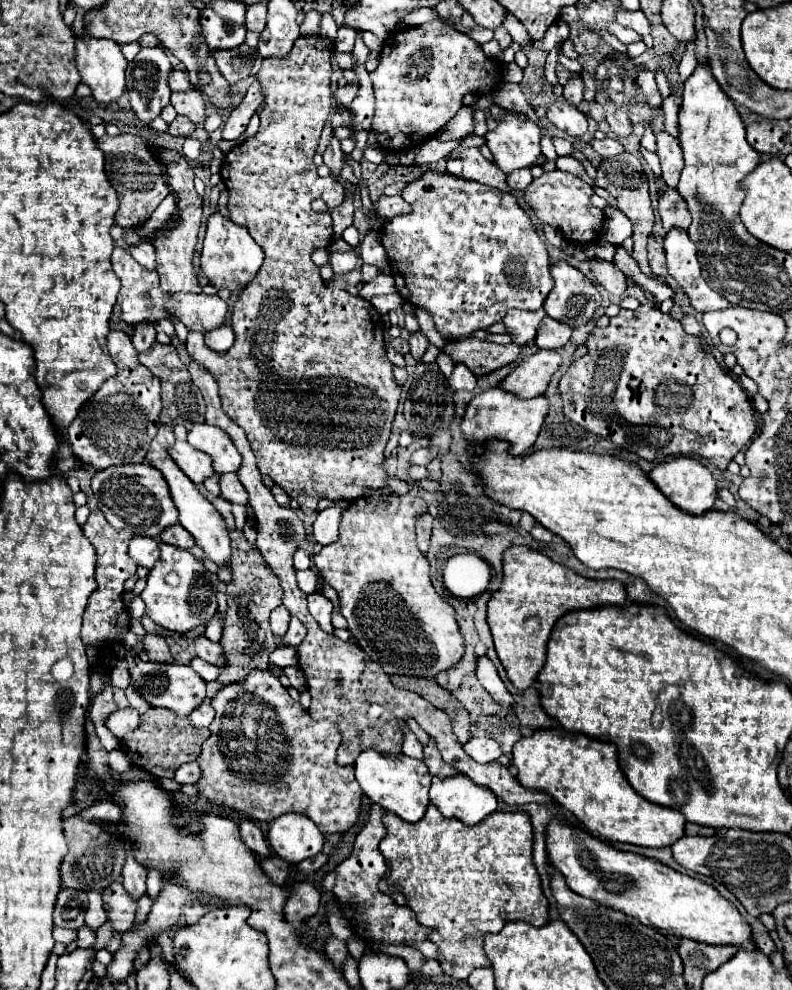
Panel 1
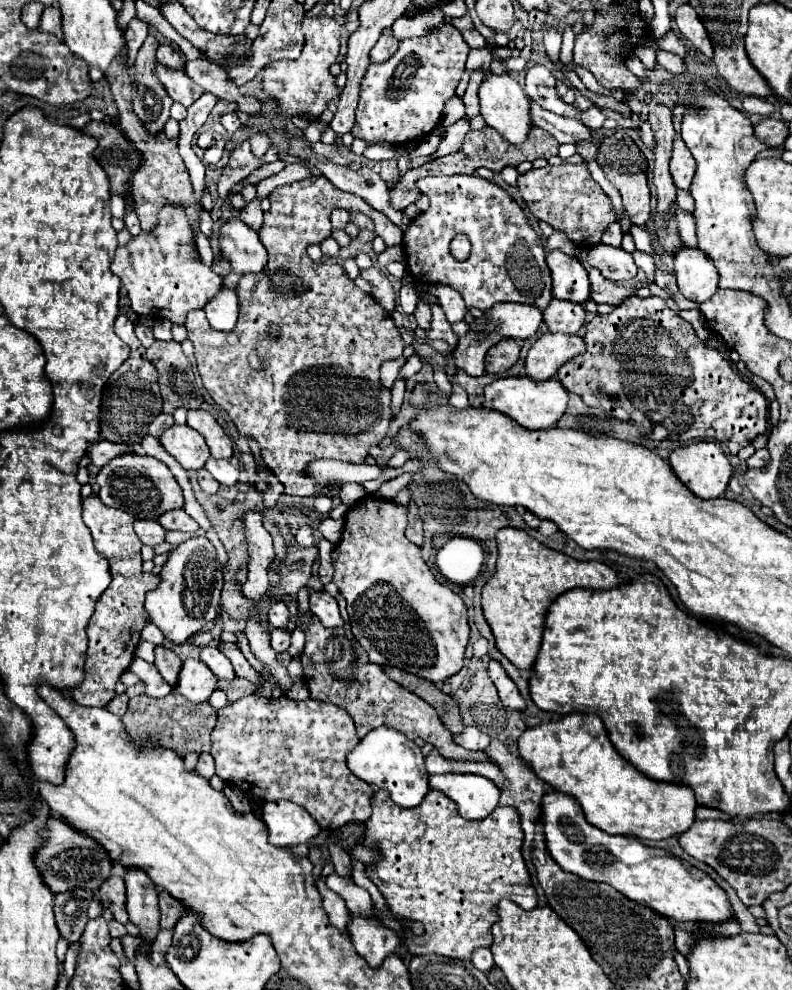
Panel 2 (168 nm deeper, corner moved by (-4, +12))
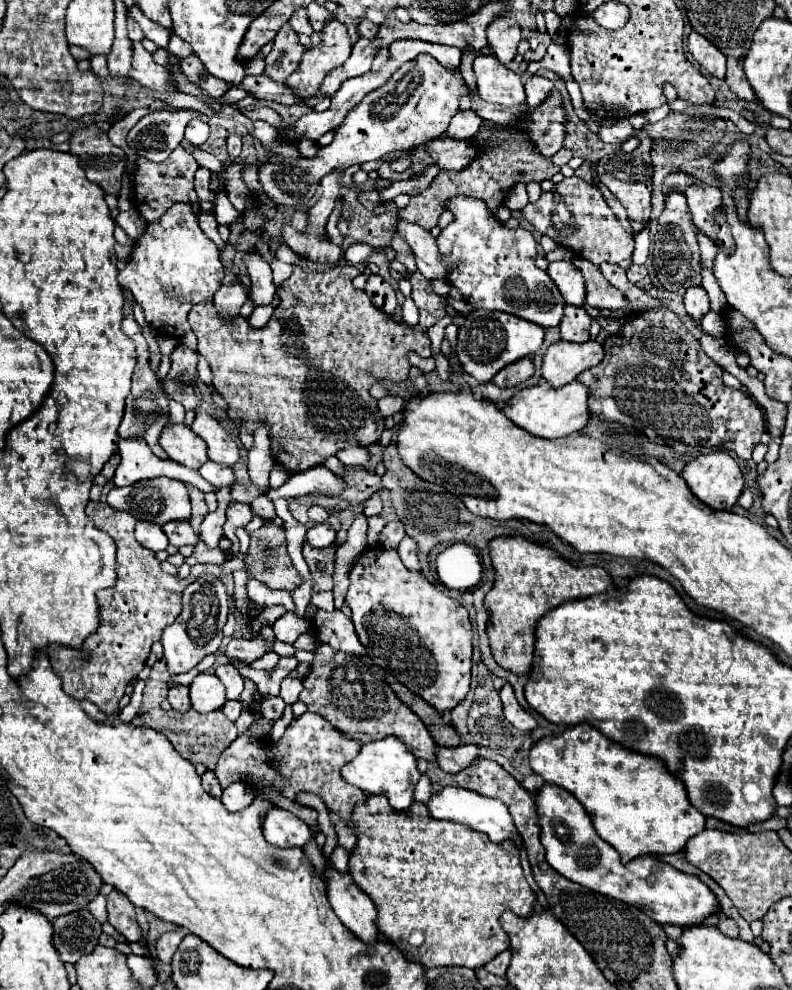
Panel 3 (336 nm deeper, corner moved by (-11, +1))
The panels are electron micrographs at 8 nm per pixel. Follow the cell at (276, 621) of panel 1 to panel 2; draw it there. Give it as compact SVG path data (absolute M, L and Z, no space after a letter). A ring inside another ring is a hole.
M279 601L269 609L271 627L287 627L289 619L291 619L291 613L289 613L289 607L285 601Z

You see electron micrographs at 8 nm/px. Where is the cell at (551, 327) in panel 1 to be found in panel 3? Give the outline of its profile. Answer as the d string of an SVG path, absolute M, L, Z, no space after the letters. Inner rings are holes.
M566 306L564 318L560 324L560 336L566 342L588 342L590 340L590 322L592 318L584 308Z

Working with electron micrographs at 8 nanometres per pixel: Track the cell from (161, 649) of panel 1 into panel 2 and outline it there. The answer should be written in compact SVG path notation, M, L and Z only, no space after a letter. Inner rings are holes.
M157 645L155 647L155 667L159 669L159 673L163 675L163 679L167 683L175 685L179 669L181 669L181 659L171 649L165 649L163 645Z

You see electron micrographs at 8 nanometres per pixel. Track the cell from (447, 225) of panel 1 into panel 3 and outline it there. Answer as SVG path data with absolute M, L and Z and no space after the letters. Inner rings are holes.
M470 196L450 200L450 204L446 204L446 210L454 212L456 218L442 230L436 242L446 260L460 262L460 266L450 272L448 282L464 294L466 302L474 308L514 314L542 328L558 328L566 302L562 300L550 276L534 266L538 252L532 234L524 228L504 228L502 222L486 212L486 204Z

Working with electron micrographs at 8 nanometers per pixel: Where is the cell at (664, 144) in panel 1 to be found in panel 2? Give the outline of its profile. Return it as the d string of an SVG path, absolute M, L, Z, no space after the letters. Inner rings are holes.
M675 135L673 149L671 149L671 177L673 183L681 189L689 189L689 183L695 175L695 159L691 157L689 149L683 145L681 135Z

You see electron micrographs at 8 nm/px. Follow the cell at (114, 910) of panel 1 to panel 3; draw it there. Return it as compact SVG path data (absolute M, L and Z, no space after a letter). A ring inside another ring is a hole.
M112 890L108 894L108 922L116 928L118 934L122 934L126 938L126 942L130 942L130 944L140 942L142 932L136 922L134 904L130 904L130 900L126 896L122 896L122 892Z

